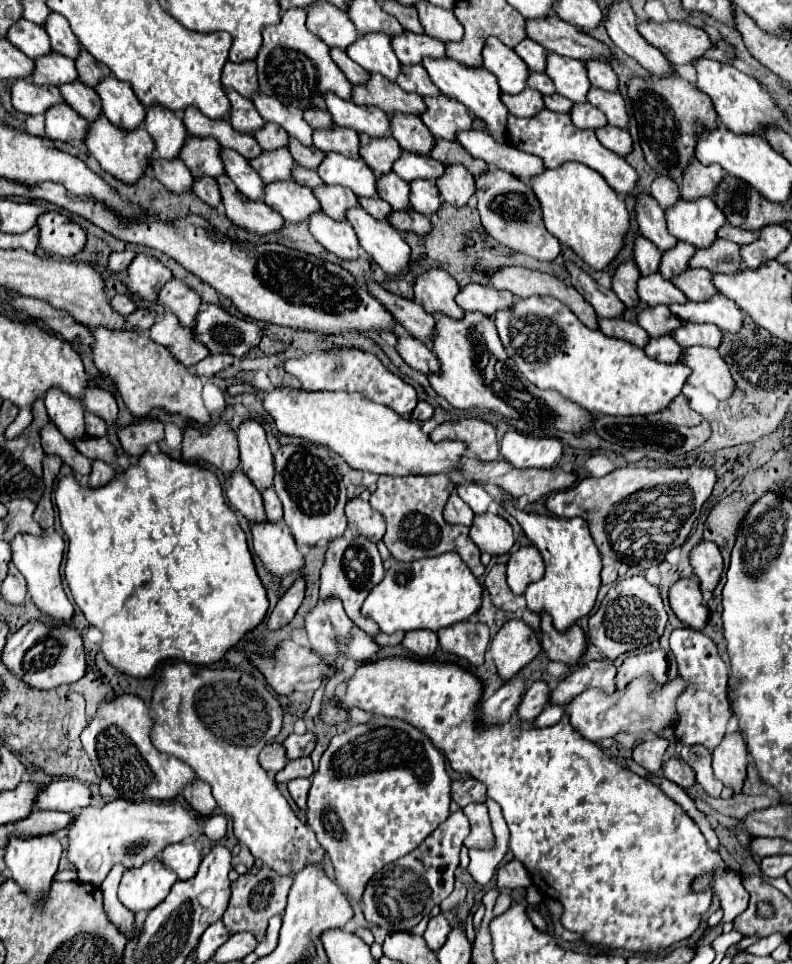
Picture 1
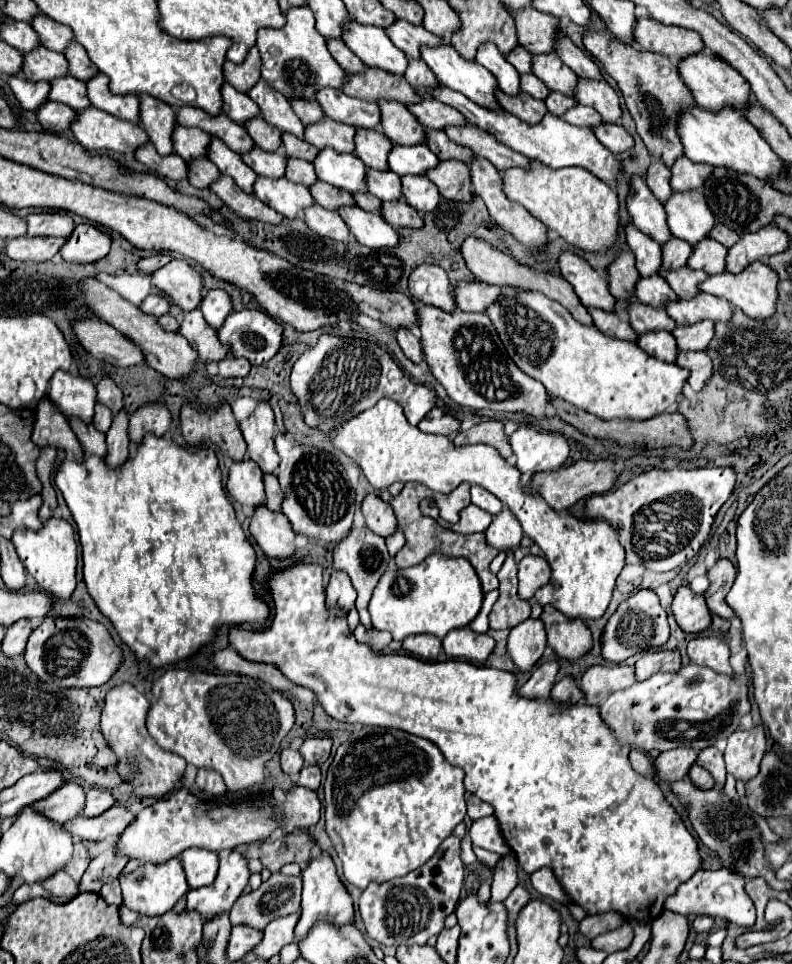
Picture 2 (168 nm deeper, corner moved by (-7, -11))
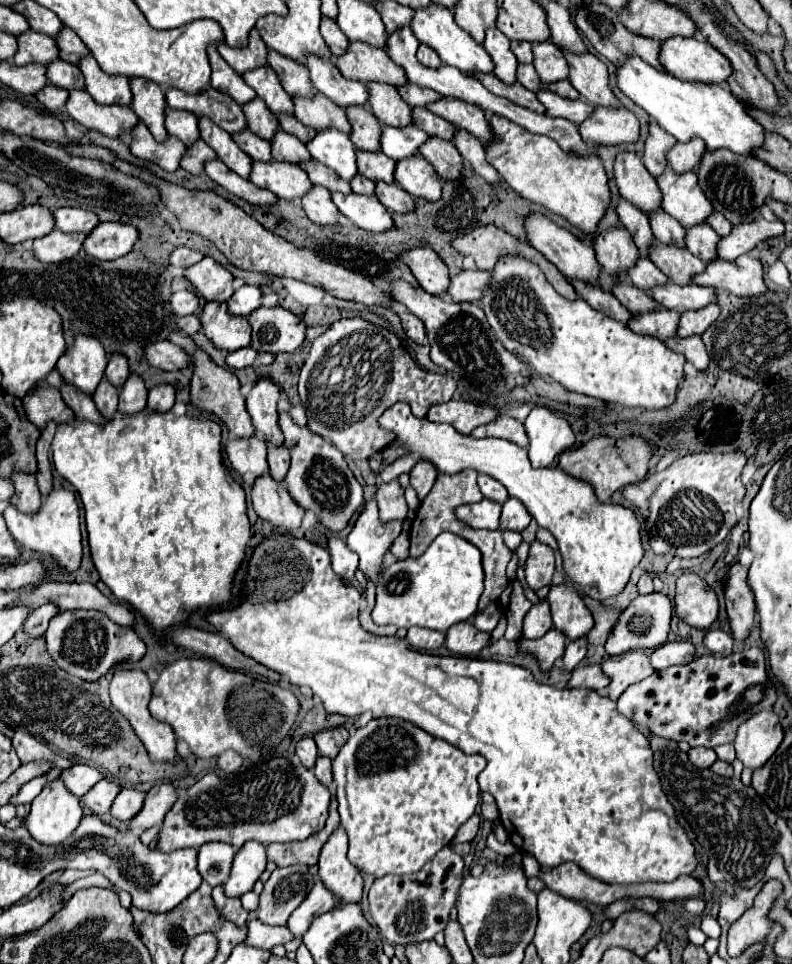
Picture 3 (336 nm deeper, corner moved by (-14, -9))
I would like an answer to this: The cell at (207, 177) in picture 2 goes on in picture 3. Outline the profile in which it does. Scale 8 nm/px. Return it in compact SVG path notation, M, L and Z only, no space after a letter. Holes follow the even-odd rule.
M198 138L192 146L186 148L186 152L180 160L180 166L184 170L188 170L190 174L202 174L204 172L204 162L212 160L212 158L216 158L216 152L202 138Z

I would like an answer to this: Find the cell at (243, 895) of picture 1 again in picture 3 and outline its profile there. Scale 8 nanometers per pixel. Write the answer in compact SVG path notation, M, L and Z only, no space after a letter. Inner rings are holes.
M306 864L276 868L260 894L256 918L270 926L286 926L290 914L308 896L314 884Z

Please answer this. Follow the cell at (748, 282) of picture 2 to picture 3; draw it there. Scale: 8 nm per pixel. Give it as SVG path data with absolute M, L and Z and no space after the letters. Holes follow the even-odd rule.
M742 254L732 262L716 258L708 262L706 270L702 274L696 274L692 282L700 286L722 288L736 296L756 296L764 294L766 290L762 280L762 264L748 254Z

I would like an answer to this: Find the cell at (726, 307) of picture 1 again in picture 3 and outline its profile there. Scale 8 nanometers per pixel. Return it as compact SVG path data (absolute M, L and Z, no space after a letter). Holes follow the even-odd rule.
M666 282L662 286L654 286L650 290L650 296L664 308L674 308L678 312L684 310L700 310L708 302L714 302L714 292L712 288L698 286L698 284L672 284Z

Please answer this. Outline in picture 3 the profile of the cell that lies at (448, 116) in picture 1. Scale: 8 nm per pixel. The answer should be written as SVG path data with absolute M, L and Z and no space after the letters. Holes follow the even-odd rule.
M406 84L406 86L398 86L400 96L410 104L410 106L426 106L428 102L434 102L440 98L440 94L436 94L434 90L422 88L422 86L414 86L414 84Z

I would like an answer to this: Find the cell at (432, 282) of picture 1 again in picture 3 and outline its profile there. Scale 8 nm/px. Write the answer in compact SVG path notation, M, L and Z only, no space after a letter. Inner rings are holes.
M418 246L418 248L406 250L404 254L400 254L400 260L404 264L408 264L408 268L416 276L418 284L426 292L436 294L436 296L446 294L450 274L448 274L446 264L438 258L438 254L430 246Z

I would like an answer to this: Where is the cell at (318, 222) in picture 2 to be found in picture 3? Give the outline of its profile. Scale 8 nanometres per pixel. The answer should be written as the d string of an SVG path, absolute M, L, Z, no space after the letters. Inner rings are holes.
M312 186L312 190L302 196L302 208L306 210L306 216L320 226L338 224L338 210L324 186Z

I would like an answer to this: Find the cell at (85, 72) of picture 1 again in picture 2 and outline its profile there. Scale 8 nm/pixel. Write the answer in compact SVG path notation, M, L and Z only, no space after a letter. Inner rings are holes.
M73 42L73 44L67 48L65 56L67 56L67 60L69 60L69 74L75 76L77 80L87 82L87 80L91 80L93 76L99 74L97 66L89 60L89 56L87 56L87 52L81 48L81 44Z

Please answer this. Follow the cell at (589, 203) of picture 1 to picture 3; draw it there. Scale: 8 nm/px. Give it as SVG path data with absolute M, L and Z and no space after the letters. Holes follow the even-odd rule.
M492 114L488 122L496 136L492 144L484 144L486 160L498 170L506 184L522 198L542 204L544 208L564 216L580 230L592 234L610 204L608 178L602 160L596 154L582 158L572 152L564 152L552 138L530 134L508 118Z

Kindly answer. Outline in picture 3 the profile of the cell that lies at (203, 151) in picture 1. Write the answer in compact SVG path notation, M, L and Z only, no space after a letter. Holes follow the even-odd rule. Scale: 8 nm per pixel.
M164 110L166 118L166 130L172 136L178 136L186 146L190 146L200 134L198 134L198 116L188 112L188 110Z

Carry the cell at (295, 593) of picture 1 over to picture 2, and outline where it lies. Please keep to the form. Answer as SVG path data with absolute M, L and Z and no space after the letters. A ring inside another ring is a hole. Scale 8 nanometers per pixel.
M301 564L301 566L289 568L289 570L277 572L269 578L269 586L271 586L271 594L273 594L273 600L275 600L275 606L277 606L273 622L267 628L253 630L253 632L231 630L231 634L229 634L231 646L241 656L245 656L247 660L277 664L277 668L281 668L281 672L291 682L313 690L317 694L319 704L325 708L325 712L339 722L397 728L397 730L403 730L403 732L409 732L409 734L431 740L443 752L443 756L449 764L459 766L465 772L465 778L463 778L465 790L475 794L477 798L489 802L495 808L495 818L499 820L501 832L503 832L509 848L515 850L517 864L521 866L521 870L535 872L537 868L543 868L543 866L551 868L555 878L563 886L565 894L571 898L571 902L585 908L589 916L605 914L605 912L617 912L627 920L637 920L637 922L649 924L649 920L655 920L663 912L665 900L669 896L673 896L677 892L677 888L683 882L687 882L701 868L703 860L699 856L697 840L691 836L691 832L683 824L681 816L665 800L665 794L661 792L657 782L647 778L647 776L637 774L631 768L631 764L627 760L629 748L619 748L619 744L613 740L613 734L609 732L609 728L605 728L605 724L601 724L601 716L597 712L597 706L577 704L573 708L561 708L559 704L553 704L549 698L539 700L539 702L521 698L517 694L517 688L515 688L515 676L511 672L503 672L503 670L495 670L495 668L483 668L483 666L475 666L475 664L461 662L461 660L421 662L419 658L413 658L413 656L401 656L401 654L381 656L381 654L371 652L371 648L367 644L359 644L355 640L355 636L349 634L345 616L341 616L341 614L337 616L337 612L327 612L327 608L325 608L325 588L323 588L323 580L321 580L321 566L317 566L317 564Z

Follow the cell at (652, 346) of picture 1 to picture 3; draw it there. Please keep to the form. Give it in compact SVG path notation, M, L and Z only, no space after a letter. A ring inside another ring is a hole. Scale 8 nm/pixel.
M656 306L654 310L648 310L644 314L630 316L628 326L636 334L638 332L640 334L652 334L652 336L664 340L664 338L672 338L672 334L676 334L678 318L680 318L678 310L668 310L668 308Z

